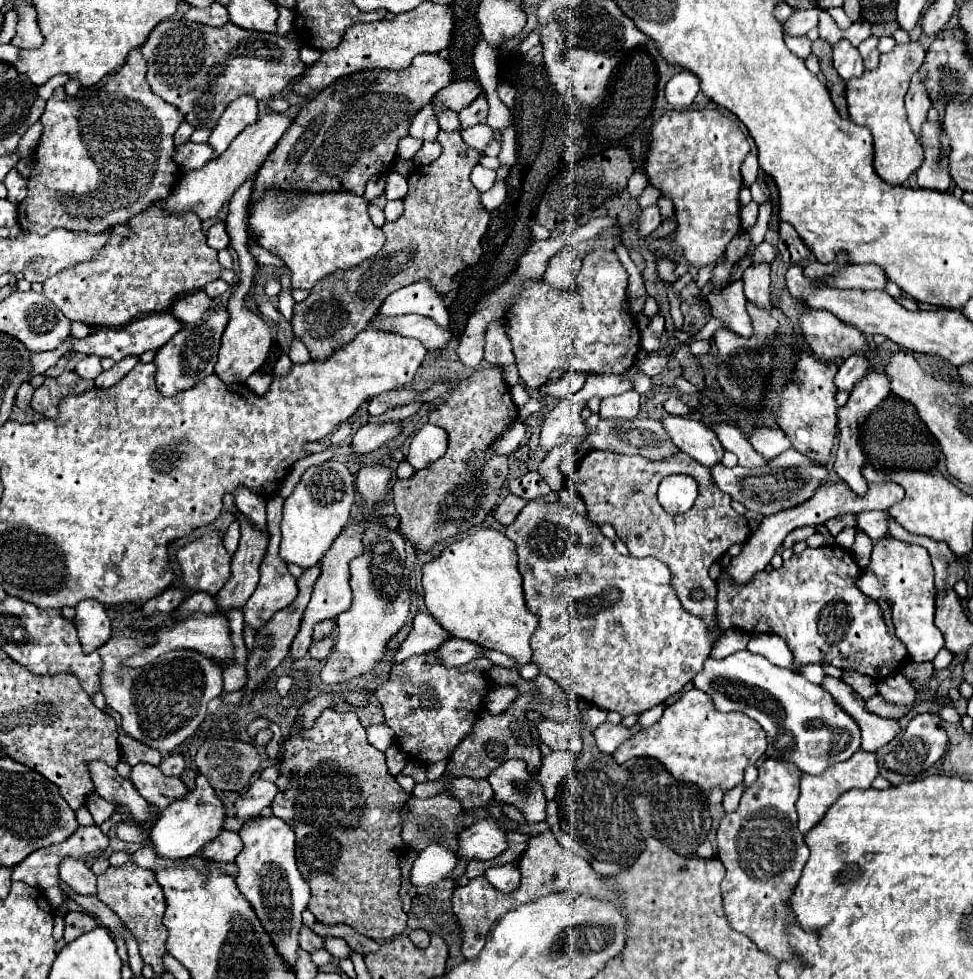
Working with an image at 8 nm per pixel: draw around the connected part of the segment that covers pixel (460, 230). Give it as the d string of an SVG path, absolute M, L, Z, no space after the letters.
M440 131L438 143L442 145L442 155L434 163L416 167L408 177L410 191L404 213L396 221L384 223L384 249L360 267L338 271L316 283L310 297L294 305L292 329L306 343L312 359L326 359L336 347L350 343L370 325L384 299L396 289L416 281L430 281L436 293L446 295L460 287L454 279L456 273L478 263L482 255L480 237L488 227L488 211L480 203L480 191L470 181L470 171L482 155L462 141L460 131Z

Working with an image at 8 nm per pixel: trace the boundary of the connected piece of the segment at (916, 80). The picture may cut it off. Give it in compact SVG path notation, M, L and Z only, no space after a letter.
M914 73L910 79L908 93L906 93L906 113L908 113L908 121L910 121L910 127L916 137L920 137L920 127L922 127L922 121L926 119L926 113L930 107L932 107L932 103L928 99L924 81L920 81L920 77L916 77L916 73Z

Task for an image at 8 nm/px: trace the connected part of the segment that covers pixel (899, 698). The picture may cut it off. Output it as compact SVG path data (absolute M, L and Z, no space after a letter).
M892 673L886 679L878 683L878 693L888 701L888 703L898 703L898 705L910 705L916 701L916 689L908 679L904 679L900 673Z

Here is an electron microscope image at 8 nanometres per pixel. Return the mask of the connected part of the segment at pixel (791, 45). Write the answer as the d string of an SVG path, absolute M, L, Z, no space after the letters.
M784 33L784 41L786 41L786 47L796 53L798 57L806 59L810 55L810 49L812 49L812 43L806 35L800 35L800 37L792 37L790 33Z

